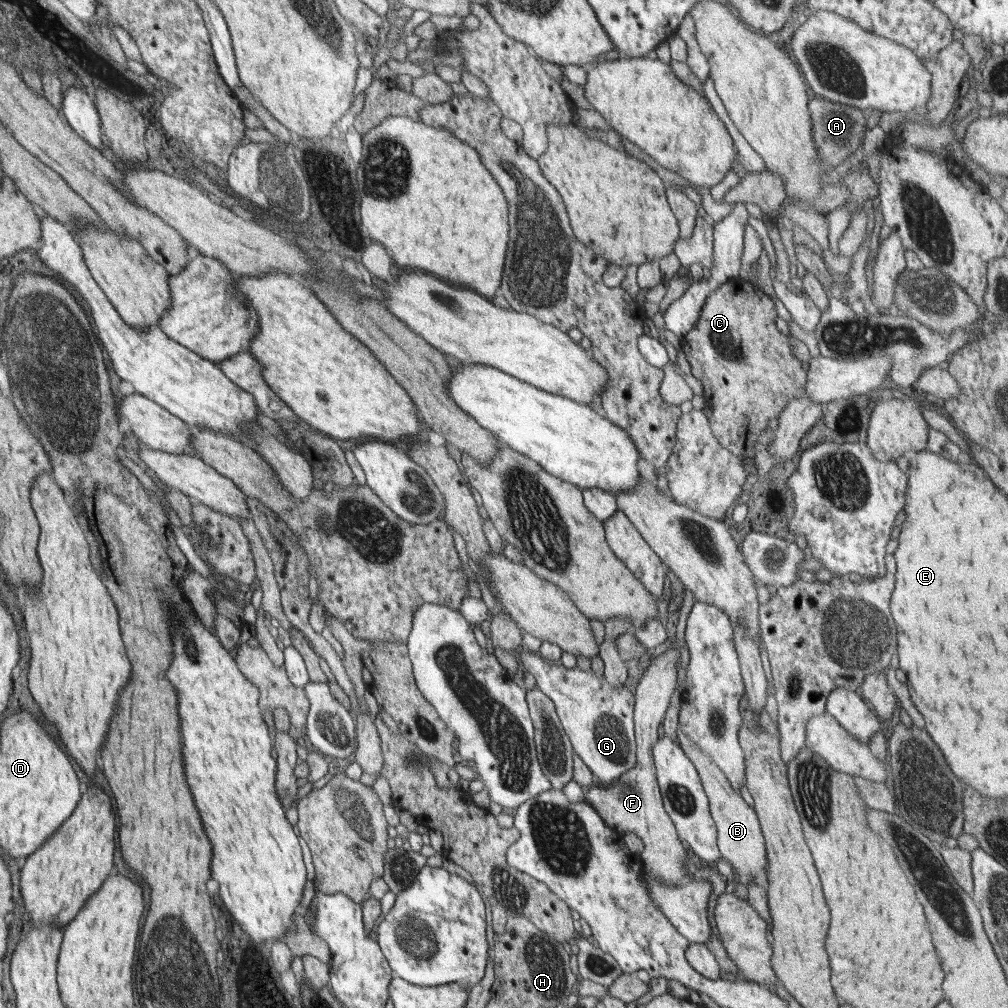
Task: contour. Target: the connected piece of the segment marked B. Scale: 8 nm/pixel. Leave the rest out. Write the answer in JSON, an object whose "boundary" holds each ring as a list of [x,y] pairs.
{"boundary":[[[680,729],[677,737],[681,749],[693,762],[699,772],[703,789],[709,800],[709,809],[717,826],[717,845],[721,852],[721,858],[730,862],[739,884],[745,886],[749,879],[765,883],[767,878],[767,860],[765,851],[765,839],[754,808],[744,801],[740,793],[735,791],[728,777],[722,769],[697,744],[689,739],[689,736]]]}

